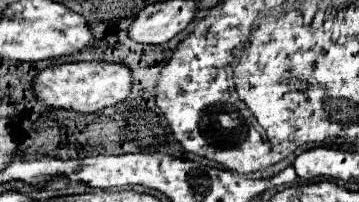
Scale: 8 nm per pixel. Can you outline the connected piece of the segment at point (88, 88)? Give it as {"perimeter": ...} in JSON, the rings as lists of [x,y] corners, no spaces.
{"perimeter":[[[62,63],[40,71],[34,79],[34,91],[48,107],[68,109],[78,113],[96,113],[100,109],[122,103],[132,89],[132,69],[124,63]]]}

